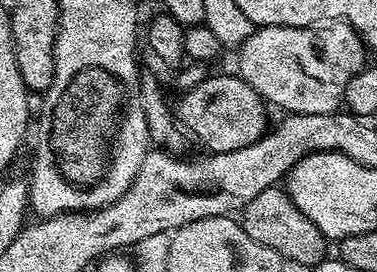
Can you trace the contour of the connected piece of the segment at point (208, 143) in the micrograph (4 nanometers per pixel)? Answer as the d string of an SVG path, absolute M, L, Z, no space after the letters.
M212 73L204 82L192 90L182 91L178 97L179 103L174 103L173 113L180 127L190 137L192 134L204 146L204 151L213 154L237 152L237 148L258 142L268 133L268 103L238 73Z

